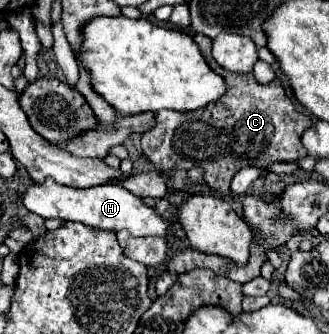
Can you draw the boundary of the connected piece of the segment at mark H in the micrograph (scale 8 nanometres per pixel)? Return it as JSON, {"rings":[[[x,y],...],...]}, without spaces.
{"rings":[[[44,179],[44,183],[32,183],[22,195],[22,205],[42,217],[42,219],[62,219],[62,221],[76,221],[88,225],[92,229],[108,229],[120,231],[126,229],[132,237],[166,237],[168,221],[164,221],[152,207],[144,205],[140,197],[130,193],[118,185],[98,185],[90,189],[74,189],[66,185],[58,185],[54,179]]]}

